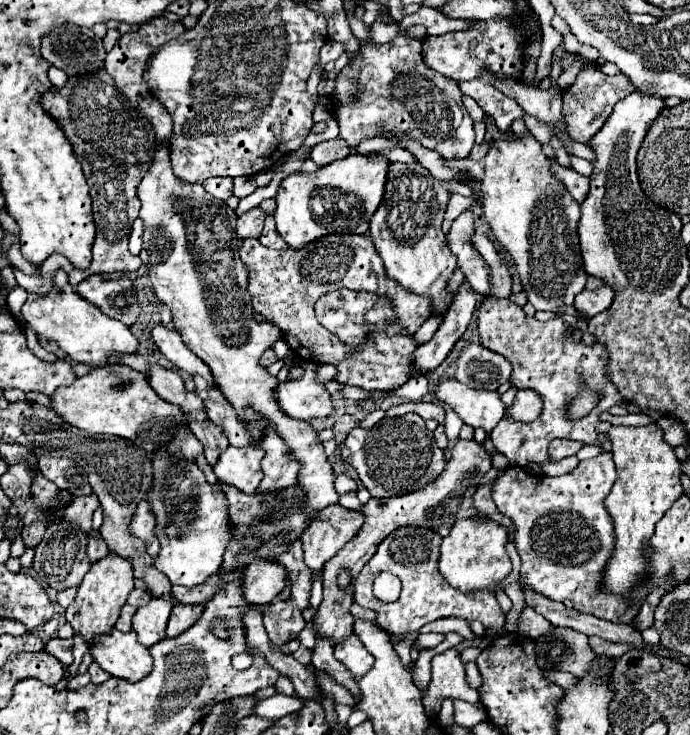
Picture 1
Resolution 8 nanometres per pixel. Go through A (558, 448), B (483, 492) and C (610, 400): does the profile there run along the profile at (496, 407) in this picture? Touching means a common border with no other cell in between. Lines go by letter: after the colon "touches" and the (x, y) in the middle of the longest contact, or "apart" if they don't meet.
A: apart
B: apart
C: touches (497, 423)

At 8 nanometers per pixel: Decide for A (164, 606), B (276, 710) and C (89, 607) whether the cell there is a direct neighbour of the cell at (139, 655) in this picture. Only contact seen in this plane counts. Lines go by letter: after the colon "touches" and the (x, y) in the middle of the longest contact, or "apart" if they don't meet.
A: touches (138, 640)
B: apart
C: touches (101, 636)

